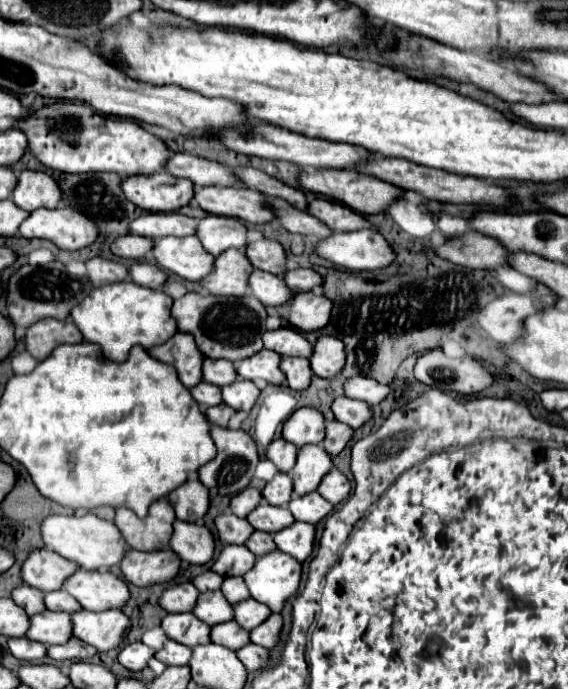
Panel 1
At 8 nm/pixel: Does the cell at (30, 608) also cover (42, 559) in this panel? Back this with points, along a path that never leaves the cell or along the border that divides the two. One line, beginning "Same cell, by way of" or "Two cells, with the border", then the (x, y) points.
Two cells, with the border (25, 584), (28, 584), (30, 587), (35, 587), (36, 589), (43, 591), (45, 594)

